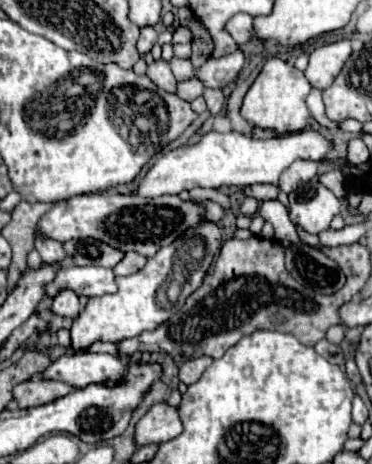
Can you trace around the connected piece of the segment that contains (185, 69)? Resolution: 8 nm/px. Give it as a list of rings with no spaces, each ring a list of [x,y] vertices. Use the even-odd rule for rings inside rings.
[[[172,58],[170,60],[170,68],[174,72],[174,76],[178,80],[186,80],[186,78],[192,78],[194,76],[194,66],[190,64],[190,60],[182,60],[182,58]]]

